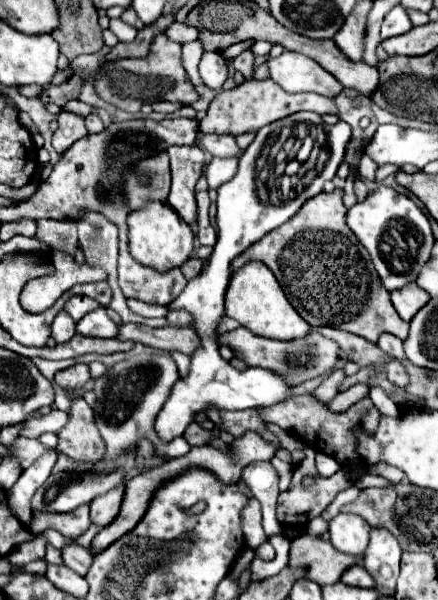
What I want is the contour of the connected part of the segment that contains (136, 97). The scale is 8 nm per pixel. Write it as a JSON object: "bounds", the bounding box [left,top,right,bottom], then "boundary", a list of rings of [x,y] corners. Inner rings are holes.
{"bounds":[93,34,199,114],"boundary":[[[157,34],[151,42],[151,50],[147,56],[119,58],[119,60],[101,64],[95,70],[95,80],[93,80],[93,88],[97,96],[113,104],[115,108],[131,112],[131,114],[139,112],[143,104],[153,104],[159,100],[171,100],[171,102],[181,102],[181,104],[195,102],[199,96],[181,66],[179,48],[181,44],[171,42],[165,34]]]}

